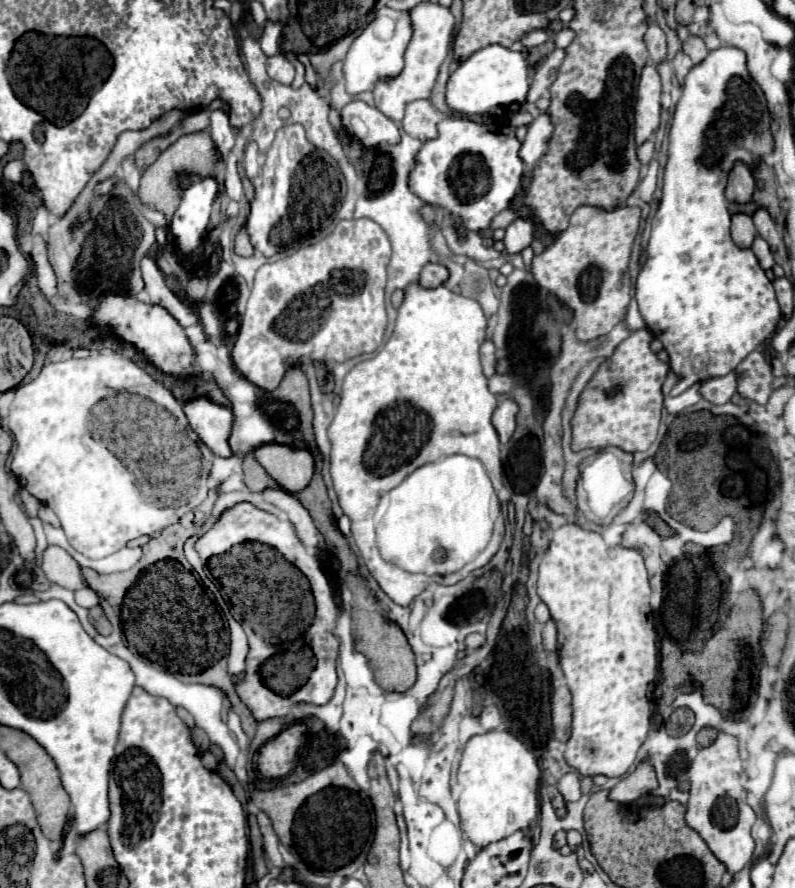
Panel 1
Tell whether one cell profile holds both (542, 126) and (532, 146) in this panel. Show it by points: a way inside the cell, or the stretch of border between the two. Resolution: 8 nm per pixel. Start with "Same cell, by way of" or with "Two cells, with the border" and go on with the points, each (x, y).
Same cell, by way of (537, 135)

